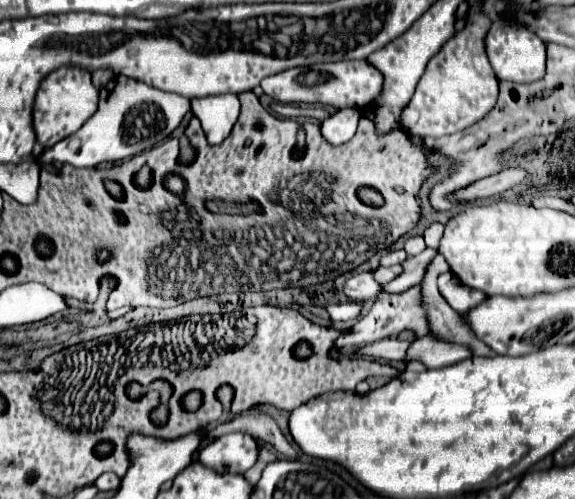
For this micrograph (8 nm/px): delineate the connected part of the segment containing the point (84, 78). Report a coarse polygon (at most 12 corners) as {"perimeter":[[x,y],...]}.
{"perimeter":[[61,66],[33,106],[37,140],[51,148],[97,110],[91,72]]}

